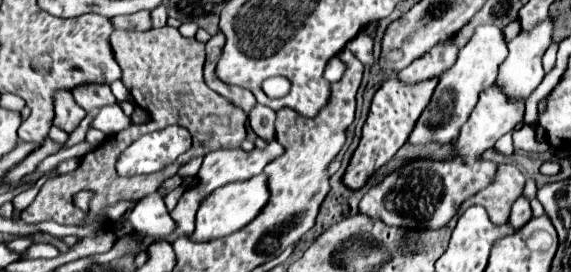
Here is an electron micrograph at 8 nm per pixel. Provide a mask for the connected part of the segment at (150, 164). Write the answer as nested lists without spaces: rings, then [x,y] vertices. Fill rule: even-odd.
[[[166,126],[152,134],[140,136],[130,148],[126,148],[118,162],[116,172],[124,178],[136,174],[152,174],[170,166],[180,154],[190,150],[192,136],[182,126]]]

